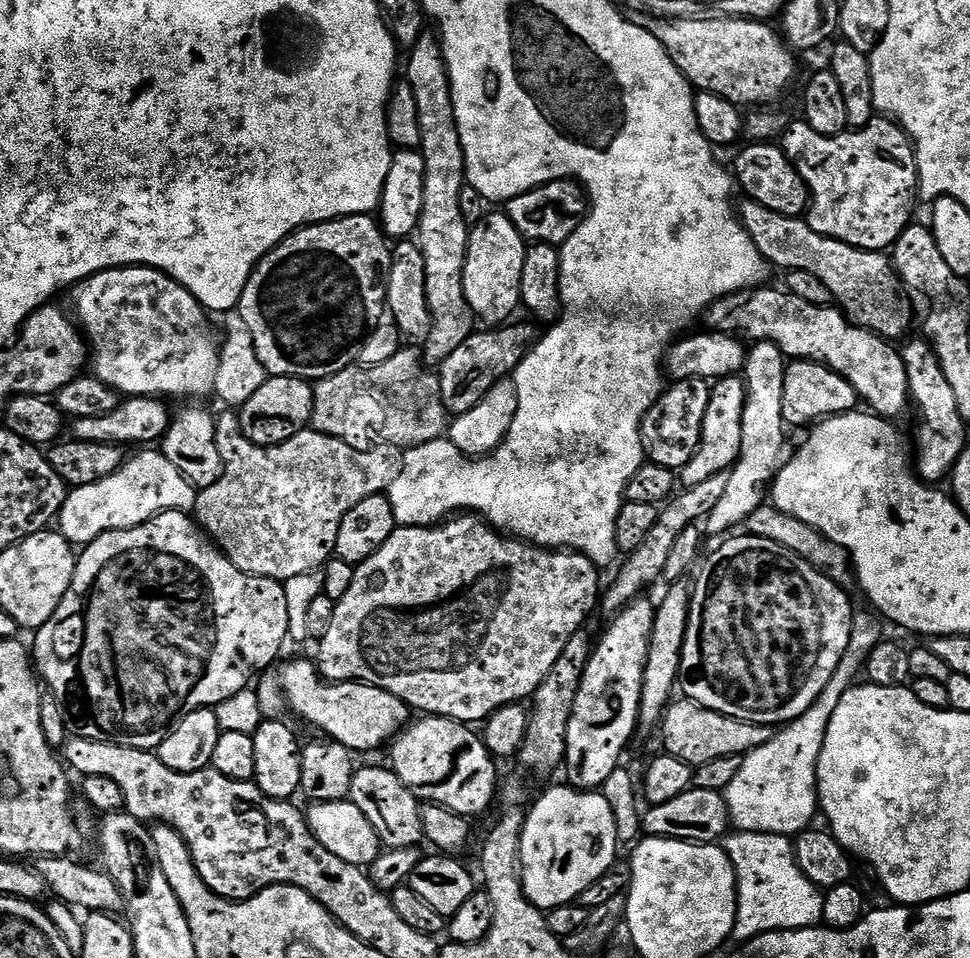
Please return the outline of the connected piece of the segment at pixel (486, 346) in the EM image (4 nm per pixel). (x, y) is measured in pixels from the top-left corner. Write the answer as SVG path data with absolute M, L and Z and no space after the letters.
M513 323L511 326L492 326L484 330L488 332L473 331L472 336L466 338L466 342L462 342L462 346L458 346L458 350L454 350L454 354L447 356L444 363L439 365L438 375L440 377L440 389L442 390L442 402L444 408L453 417L474 410L474 406L478 406L478 402L482 402L484 395L499 380L509 379L515 373L516 368L524 361L525 354L529 352L538 339L538 332L535 332L528 324L515 324Z

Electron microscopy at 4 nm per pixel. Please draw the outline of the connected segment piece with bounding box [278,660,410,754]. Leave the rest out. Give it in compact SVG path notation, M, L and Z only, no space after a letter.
M292 660L278 679L284 691L284 703L308 724L313 724L329 741L340 744L353 754L372 752L396 739L410 723L410 709L402 698L394 698L386 690L372 684L329 682L320 674L319 667L308 660Z

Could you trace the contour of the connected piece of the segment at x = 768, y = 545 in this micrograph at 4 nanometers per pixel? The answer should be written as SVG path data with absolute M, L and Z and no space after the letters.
M736 534L725 539L720 549L703 561L699 569L700 581L697 582L695 591L692 592L692 603L688 610L688 629L684 639L684 649L680 655L680 679L678 681L679 691L683 699L698 702L701 708L709 708L715 712L726 714L730 718L738 718L755 724L766 724L769 726L783 726L803 716L806 710L826 690L826 686L832 681L832 676L838 670L842 658L846 654L846 646L850 642L852 633L852 618L854 607L848 601L849 593L840 588L826 574L819 572L810 562L806 562L798 554L778 546L778 542L770 542L766 538L758 538L747 534Z

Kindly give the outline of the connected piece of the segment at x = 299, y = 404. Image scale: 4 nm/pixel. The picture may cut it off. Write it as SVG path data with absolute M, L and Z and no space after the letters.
M269 376L261 388L246 403L239 405L238 415L242 434L251 444L273 448L311 425L314 414L314 387L297 376Z

